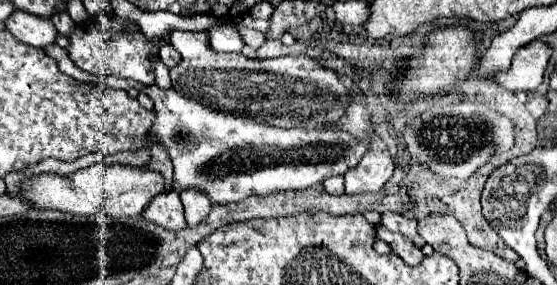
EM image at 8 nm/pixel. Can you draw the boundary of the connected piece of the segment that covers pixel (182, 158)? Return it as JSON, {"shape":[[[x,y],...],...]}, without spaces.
{"shape":[[[156,84],[152,86],[146,86],[144,92],[150,96],[150,100],[154,102],[154,112],[156,112],[156,120],[154,120],[154,126],[152,126],[152,138],[158,140],[162,146],[168,148],[168,154],[174,162],[174,190],[176,192],[184,192],[188,188],[196,188],[200,190],[212,204],[232,204],[232,202],[240,202],[242,198],[250,198],[250,196],[266,196],[266,194],[272,194],[272,192],[280,192],[280,190],[304,190],[304,188],[310,188],[310,186],[318,186],[322,184],[326,178],[334,176],[334,174],[344,174],[348,172],[350,168],[354,168],[362,156],[368,152],[368,146],[370,142],[368,140],[362,140],[362,142],[356,142],[356,138],[348,132],[334,132],[334,130],[300,130],[300,128],[290,128],[290,130],[282,130],[282,128],[272,128],[272,126],[266,126],[266,124],[256,124],[248,118],[242,118],[242,116],[232,116],[232,114],[226,114],[226,112],[220,112],[220,110],[214,110],[210,106],[204,106],[204,104],[198,104],[198,102],[192,102],[190,98],[184,98],[182,94],[178,94],[176,90],[160,90]]]}

